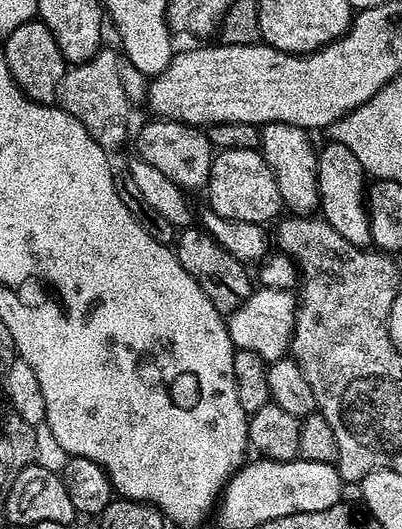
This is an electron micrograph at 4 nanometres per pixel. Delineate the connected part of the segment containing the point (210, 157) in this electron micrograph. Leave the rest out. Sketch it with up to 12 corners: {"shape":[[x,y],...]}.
{"shape":[[150,118],[137,159],[205,189],[216,149],[201,127]]}

